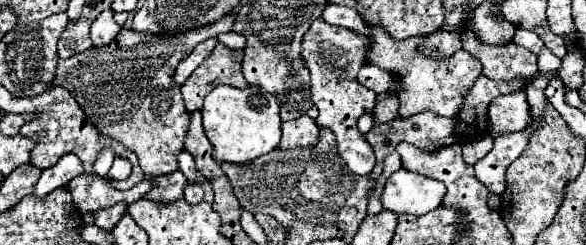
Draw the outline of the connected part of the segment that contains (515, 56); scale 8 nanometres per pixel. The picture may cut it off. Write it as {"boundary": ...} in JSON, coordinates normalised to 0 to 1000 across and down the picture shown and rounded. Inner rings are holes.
{"boundary":[[[787,131],[787,171],[790,204],[821,245],[824,302],[838,327],[872,327],[882,310],[906,327],[916,294],[916,229],[882,180],[831,188],[800,131]]]}

